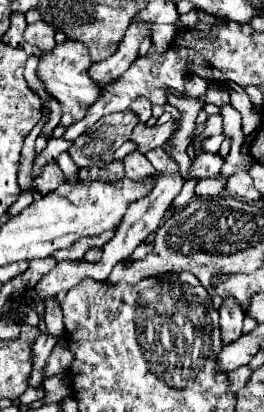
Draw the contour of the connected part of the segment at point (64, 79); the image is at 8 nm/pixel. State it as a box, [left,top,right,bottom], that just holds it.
[37,39,101,127]

